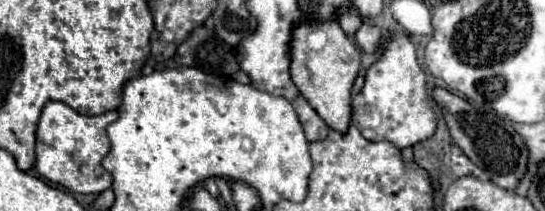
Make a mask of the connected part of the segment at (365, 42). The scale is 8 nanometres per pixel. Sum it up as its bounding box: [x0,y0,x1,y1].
[354,23,382,53]

